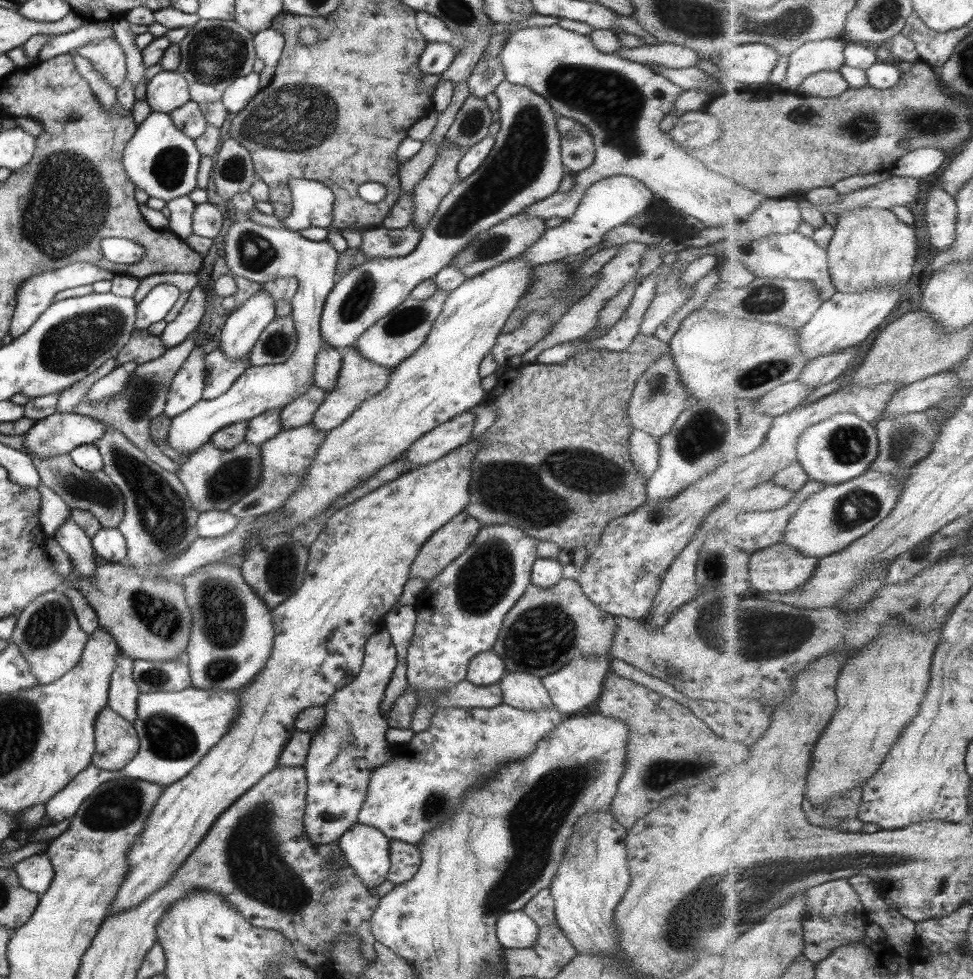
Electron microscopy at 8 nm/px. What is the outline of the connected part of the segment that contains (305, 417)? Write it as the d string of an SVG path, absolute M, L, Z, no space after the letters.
M311 384L295 401L289 402L279 412L279 424L283 430L291 430L311 422L315 410L319 407L326 396L324 390Z

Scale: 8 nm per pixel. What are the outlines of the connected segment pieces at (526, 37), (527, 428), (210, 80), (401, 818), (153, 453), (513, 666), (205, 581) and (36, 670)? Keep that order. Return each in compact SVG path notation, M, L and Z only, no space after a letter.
M558 24L541 27L530 26L510 32L497 58L503 66L505 81L526 86L533 93L541 95L556 115L571 118L584 126L589 131L594 146L594 159L591 166L574 173L575 180L570 191L564 193L557 191L551 196L531 204L520 213L543 220L551 217L569 219L583 199L582 194L591 185L602 178L618 174L638 180L645 188L649 189L656 202L663 202L671 210L677 210L680 216L700 220L705 228L723 225L731 226L735 230L765 200L772 199L761 192L749 190L749 187L741 182L723 180L719 174L709 170L702 162L697 162L693 155L690 155L684 147L677 145L665 131L659 128L659 121L663 120L669 111L673 111L675 99L684 90L663 76L653 73L645 65L629 62L625 58L619 58L615 53L603 54L596 49L596 46L593 46L588 36L565 30Z
M637 333L621 352L609 353L605 349L585 349L583 352L579 351L570 354L563 362L554 365L514 363L502 373L493 389L487 392L489 395L483 400L483 404L485 403L487 406L495 408L497 418L493 421L493 425L481 435L481 440L483 440L482 446L474 454L473 463L469 467L470 499L462 512L468 514L471 518L476 518L481 525L510 524L511 526L516 526L519 530L523 530L523 534L527 534L531 538L537 538L538 542L546 541L552 543L562 550L568 550L571 554L578 548L583 547L587 555L591 554L595 550L597 543L599 543L601 531L608 525L609 521L621 515L629 514L629 511L635 510L646 501L646 478L639 474L639 470L629 460L628 440L633 429L627 417L627 402L631 398L631 389L636 378L660 354L667 351L669 351L668 343L657 340L653 335Z
M203 20L198 21L191 27L185 37L178 43L180 46L180 62L176 69L188 86L190 100L193 102L211 102L220 100L223 91L237 77L245 76L252 72L253 62L256 59L252 34L239 26L234 20Z
M503 703L491 708L444 708L435 711L429 717L429 726L425 730L414 733L409 742L392 747L392 760L372 770L368 791L356 822L378 828L385 838L416 846L416 842L427 831L439 826L453 814L465 788L485 782L489 772L500 769L503 763L516 761L532 753L535 743L549 734L563 719L553 705L538 711L524 711Z
M190 334L183 342L177 343L177 346L166 349L159 358L137 365L132 376L128 378L128 382L131 383L126 384L122 392L114 394L113 397L109 397L107 401L101 401L101 403L91 403L91 401L83 399L73 409L73 414L87 416L87 418L92 418L99 424L117 430L127 438L128 442L131 442L137 449L142 450L153 464L159 466L165 472L169 472L169 474L177 475L178 466L151 442L151 438L148 436L149 424L153 418L162 414L167 399L167 391L170 387L170 380L176 375L181 363L195 346L193 334Z
M561 577L559 581L553 586L549 586L549 588L542 589L531 583L525 587L521 596L505 613L492 650L503 661L505 673L523 672L523 674L531 674L535 678L542 679L549 676L549 674L553 674L553 672L557 672L574 658L590 654L607 655L613 638L613 631L613 615L599 610L583 594L575 579Z
M209 563L185 575L179 585L191 617L184 659L193 687L235 690L247 686L265 666L274 639L270 608L244 581L239 567Z
M50 590L29 602L18 614L9 640L11 643L18 646L21 654L29 663L29 674L35 676L37 684L47 685L63 677L70 668L73 668L80 661L81 653L88 637L89 635L81 630L79 623L76 621L73 609L67 597L63 596L60 590Z

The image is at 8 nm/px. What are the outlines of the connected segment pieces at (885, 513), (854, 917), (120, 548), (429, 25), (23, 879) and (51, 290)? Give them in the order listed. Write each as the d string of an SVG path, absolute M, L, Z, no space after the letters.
M867 471L861 477L844 483L828 484L797 509L785 533L784 543L810 557L840 553L854 541L872 533L881 521L892 514L900 501L897 484L893 475L879 471Z
M833 879L813 886L807 894L804 914L804 956L814 963L825 960L841 946L855 944L867 938L867 914L860 896L847 879Z
M99 528L92 534L90 546L98 558L109 563L123 563L126 558L126 544L123 536L115 528Z
M427 12L415 13L417 30L423 35L425 42L442 42L449 43L452 46L453 56L461 52L464 45L462 34L451 32L441 20L427 14Z
M45 853L21 859L11 868L17 875L19 885L23 889L39 896L47 891L54 875L50 860Z
M74 262L57 270L48 270L47 272L25 278L18 286L16 292L16 305L10 320L8 335L15 339L26 330L29 330L30 326L39 318L39 315L53 302L52 298L57 292L67 290L67 288L75 288L75 286L93 284L97 280L111 280L113 277L114 274L112 272L101 270L98 266L93 266L86 262Z

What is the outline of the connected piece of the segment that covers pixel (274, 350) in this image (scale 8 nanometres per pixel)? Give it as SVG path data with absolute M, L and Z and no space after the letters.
M291 313L275 316L250 348L248 361L251 367L281 364L294 353L295 347L296 332Z

